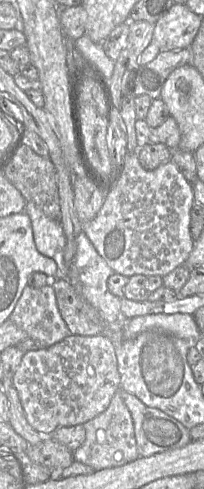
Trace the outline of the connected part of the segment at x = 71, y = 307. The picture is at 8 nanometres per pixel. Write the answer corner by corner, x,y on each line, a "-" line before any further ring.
64,277
51,279
57,306
73,335
94,336
107,333
107,323
100,312
88,303

